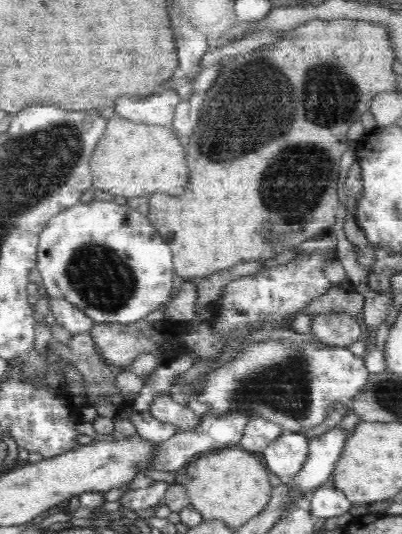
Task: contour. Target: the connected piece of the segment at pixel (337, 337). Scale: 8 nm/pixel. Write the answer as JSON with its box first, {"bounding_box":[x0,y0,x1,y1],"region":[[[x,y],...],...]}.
{"bounding_box":[312,314,366,348],"region":[[[347,314],[312,316],[314,336],[329,346],[348,348],[362,339],[366,331],[360,317]]]}

